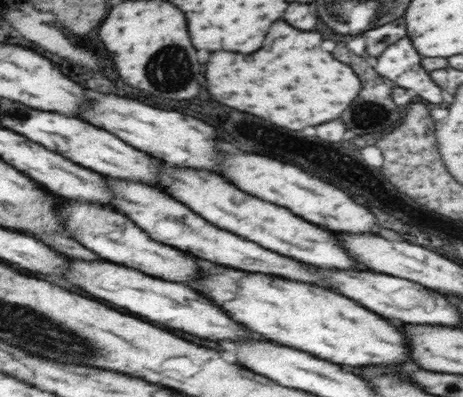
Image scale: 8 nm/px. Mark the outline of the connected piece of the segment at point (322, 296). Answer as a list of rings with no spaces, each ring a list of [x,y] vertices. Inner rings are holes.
[[[211,266],[211,276],[203,276],[203,280],[197,280],[203,284],[203,290],[207,296],[215,296],[239,324],[247,324],[251,332],[259,332],[263,338],[279,342],[289,348],[299,348],[301,352],[311,352],[311,356],[319,356],[321,360],[331,360],[333,364],[347,364],[347,366],[401,366],[411,362],[411,350],[407,346],[407,340],[403,332],[393,326],[389,320],[383,320],[381,316],[373,314],[371,310],[359,306],[357,302],[329,292],[325,288],[317,288],[303,282],[293,282],[285,278],[265,276],[265,274],[247,274],[239,270],[229,270],[221,266]]]

